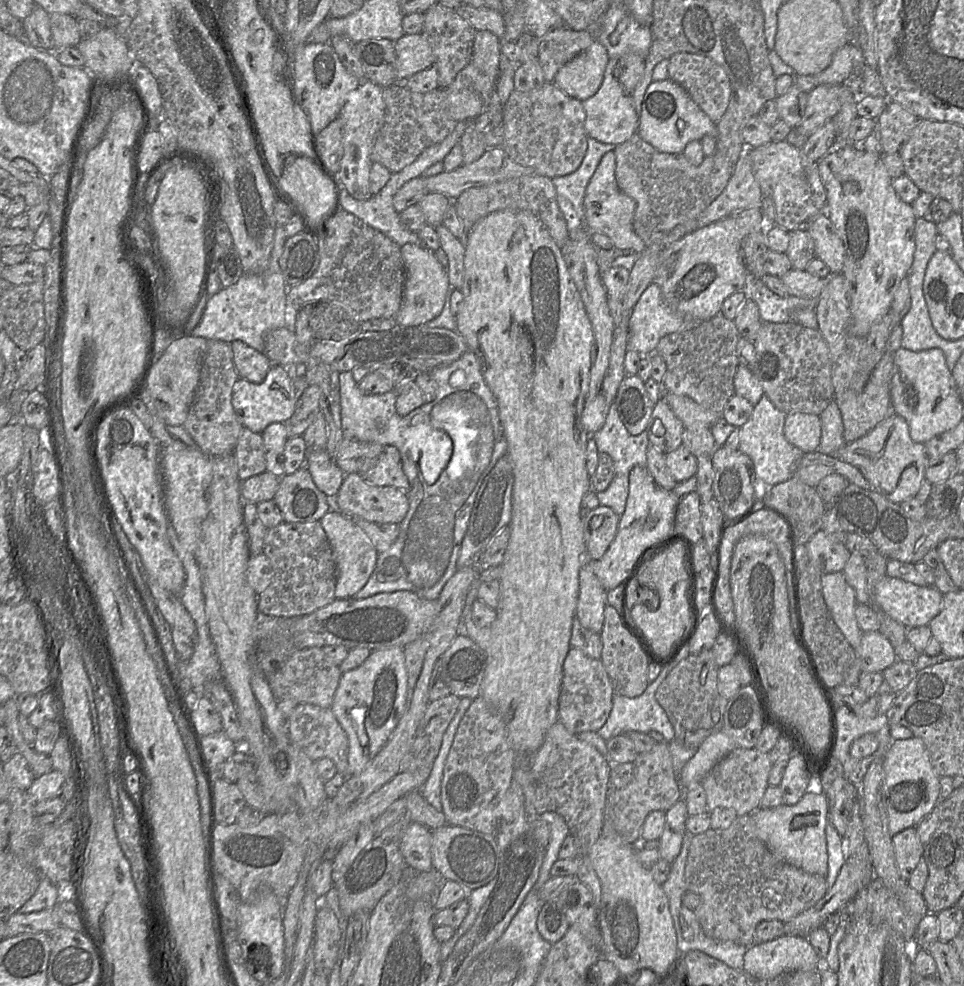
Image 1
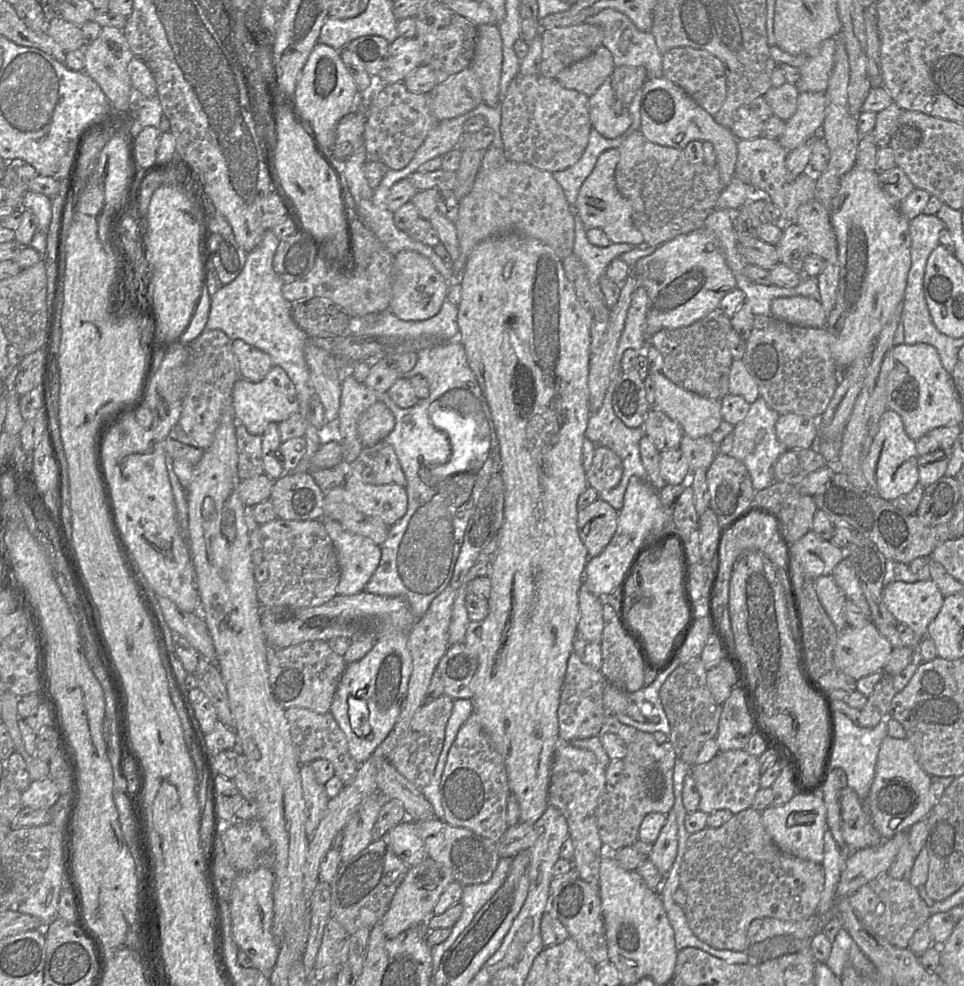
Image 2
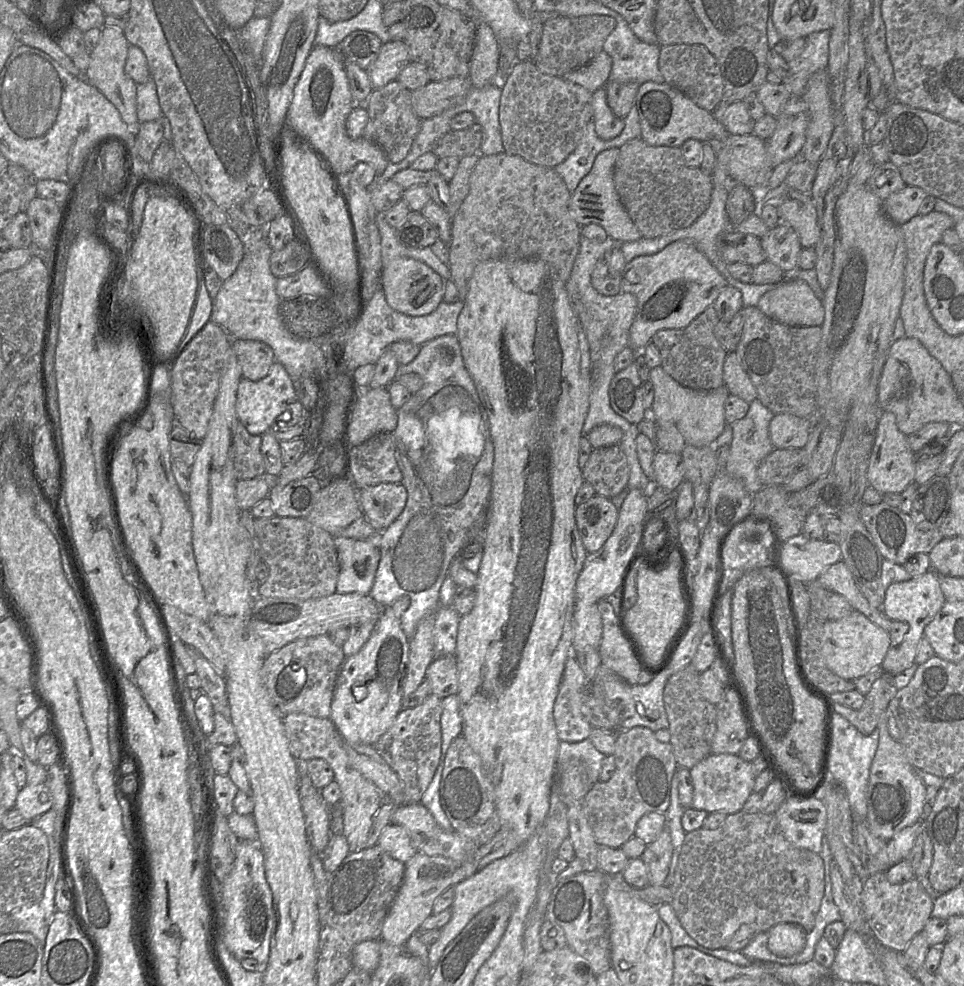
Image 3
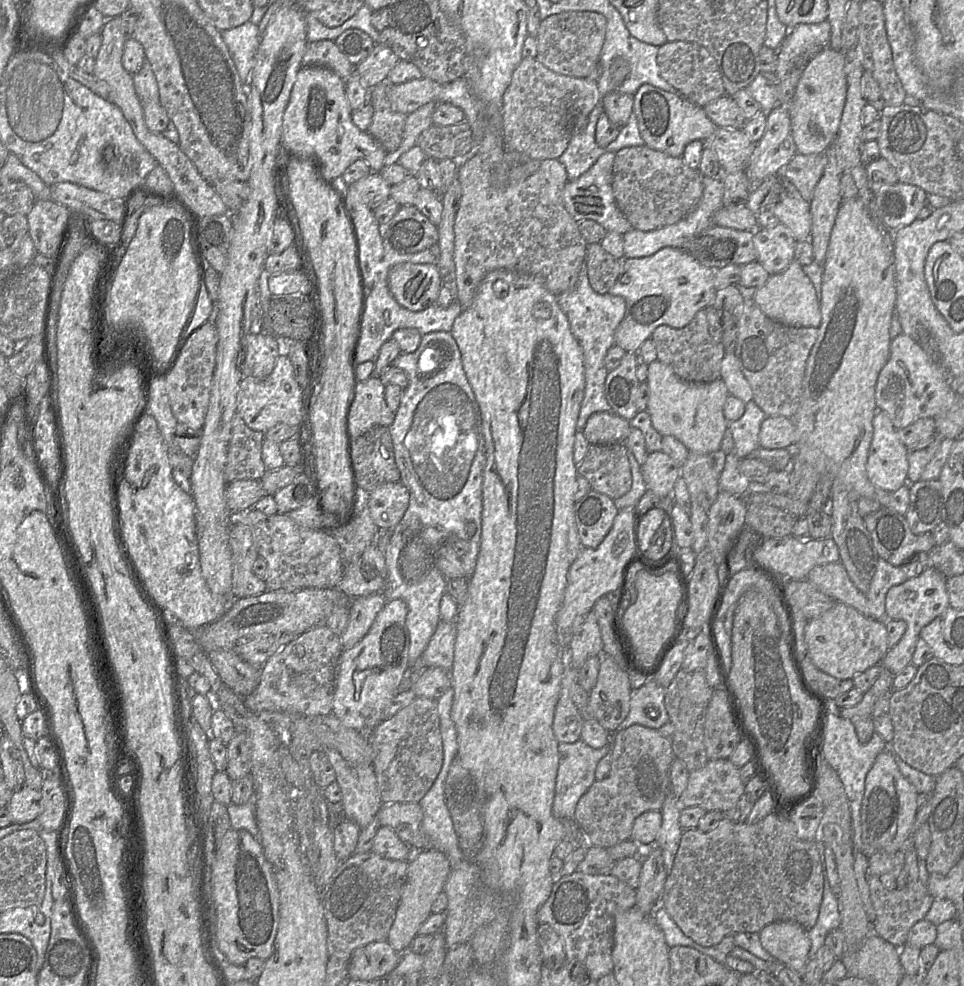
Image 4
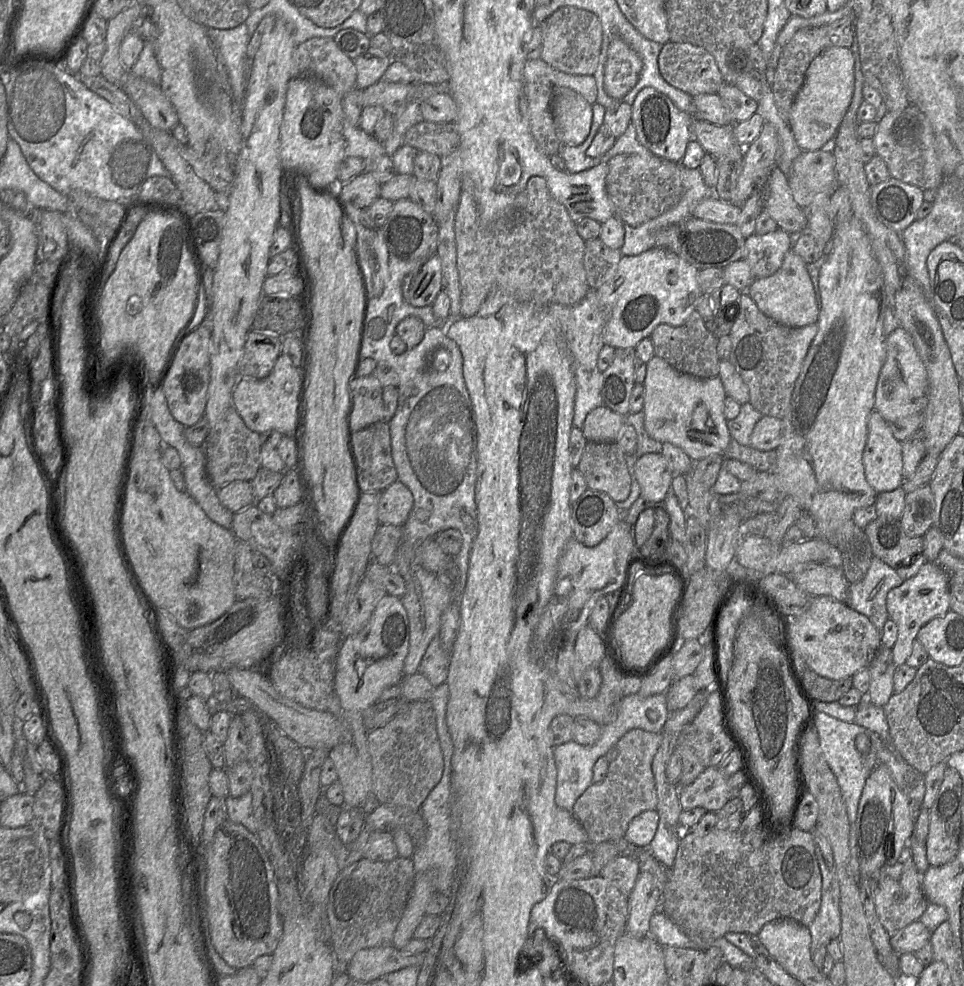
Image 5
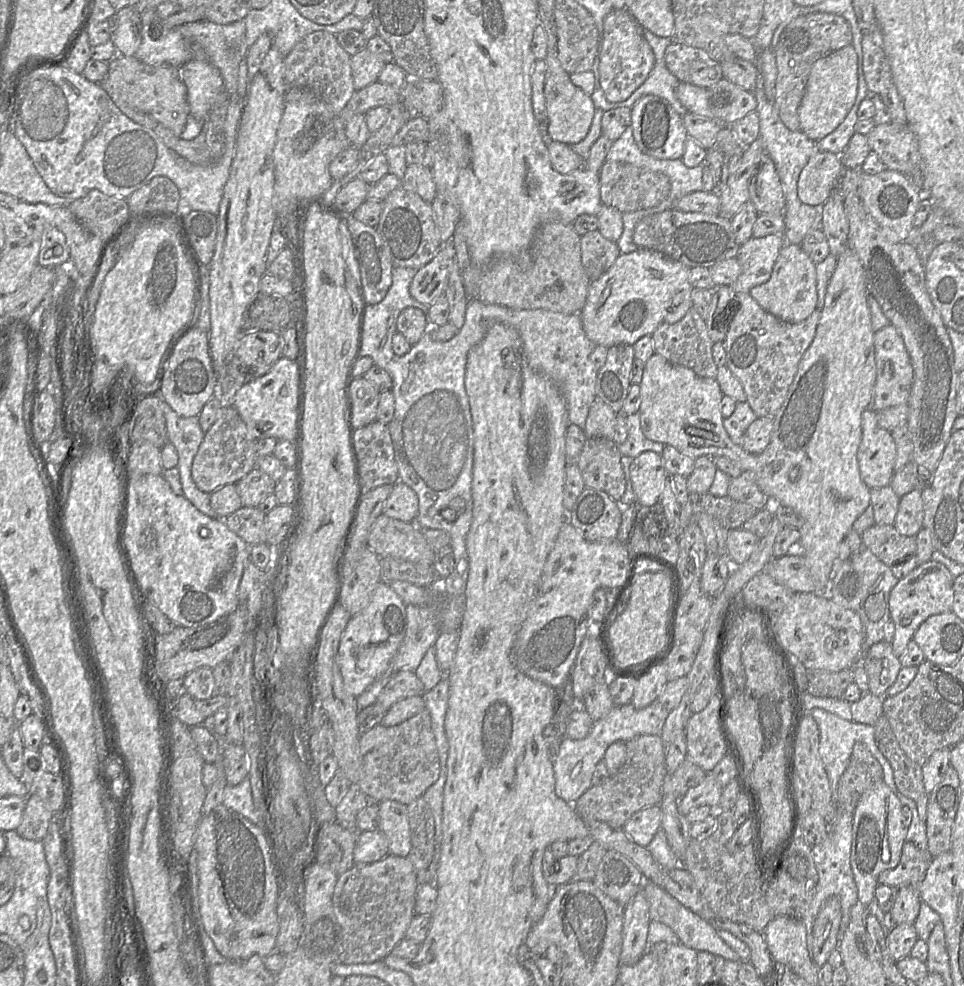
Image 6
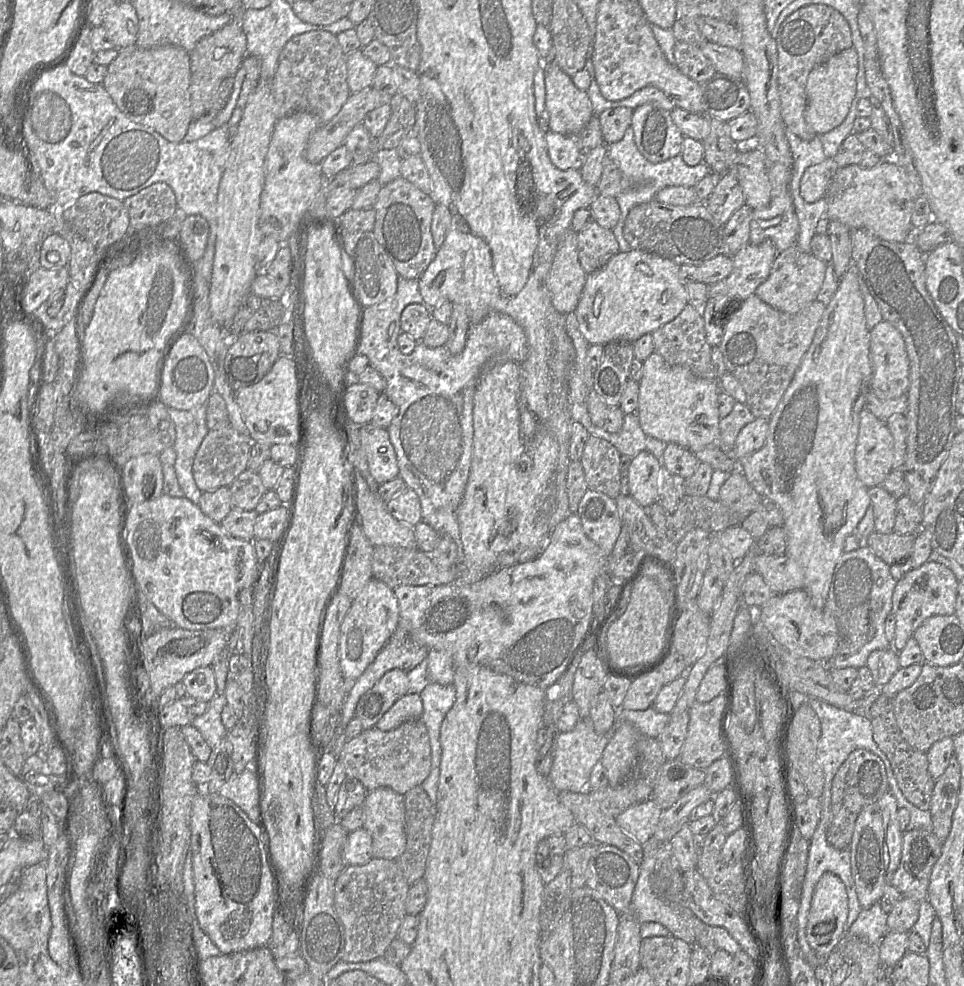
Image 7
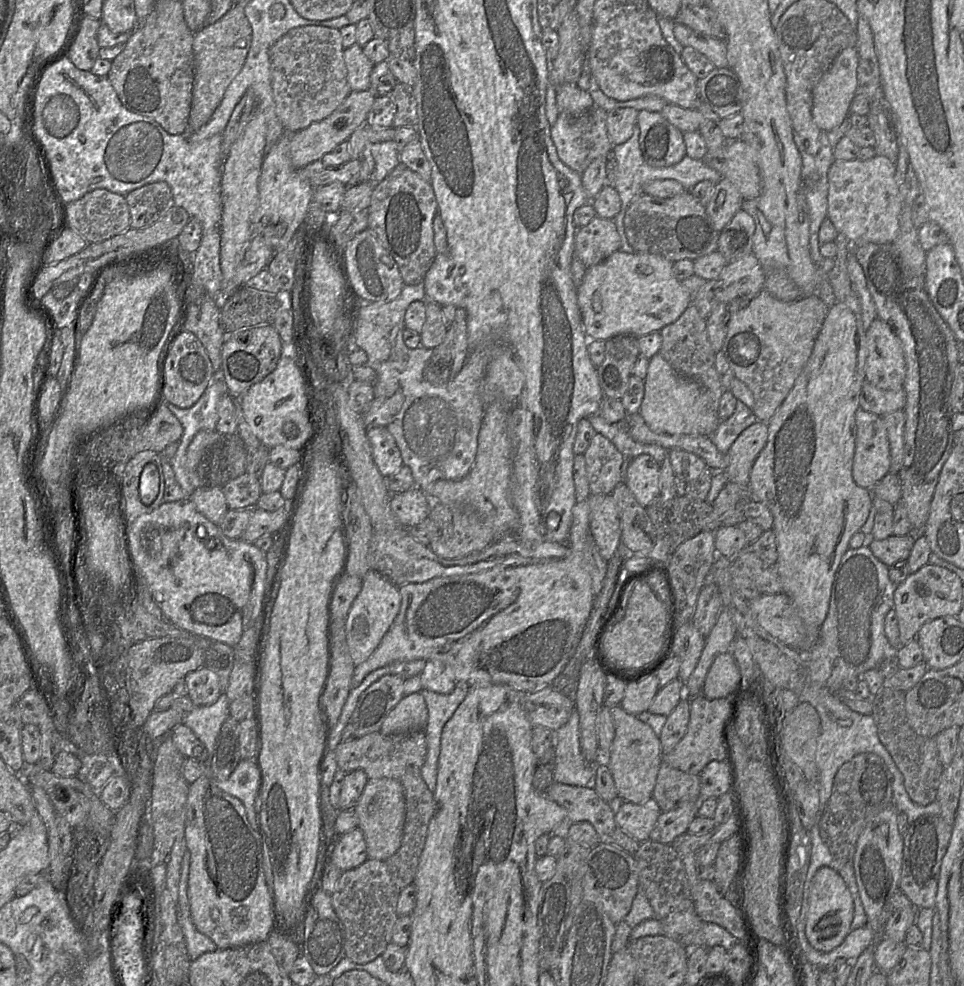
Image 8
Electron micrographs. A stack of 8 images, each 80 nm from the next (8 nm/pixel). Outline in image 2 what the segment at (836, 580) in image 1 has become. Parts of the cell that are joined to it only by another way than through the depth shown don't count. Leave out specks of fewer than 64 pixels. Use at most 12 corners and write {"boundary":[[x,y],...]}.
{"boundary":[[831,575],[813,579],[814,589],[838,630],[847,627],[847,597]]}

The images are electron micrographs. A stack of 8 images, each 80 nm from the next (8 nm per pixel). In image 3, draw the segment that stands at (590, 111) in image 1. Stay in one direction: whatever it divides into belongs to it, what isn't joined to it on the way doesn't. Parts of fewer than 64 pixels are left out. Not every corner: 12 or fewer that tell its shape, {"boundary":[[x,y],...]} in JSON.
{"boundary":[[605,87],[592,95],[596,134],[617,137],[625,127],[607,103]]}

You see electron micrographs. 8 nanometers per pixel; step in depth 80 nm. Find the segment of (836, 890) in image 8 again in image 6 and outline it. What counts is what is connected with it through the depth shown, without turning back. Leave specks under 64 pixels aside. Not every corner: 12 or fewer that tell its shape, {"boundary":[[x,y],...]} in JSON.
{"boundary":[[840,900],[824,901],[812,928],[818,967],[839,946]]}

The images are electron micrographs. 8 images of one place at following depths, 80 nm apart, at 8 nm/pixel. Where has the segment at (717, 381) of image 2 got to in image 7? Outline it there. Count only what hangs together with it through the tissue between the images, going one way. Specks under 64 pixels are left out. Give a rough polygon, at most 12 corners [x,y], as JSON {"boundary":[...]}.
{"boundary":[[687,304],[652,333],[669,364],[718,380],[701,311]]}

